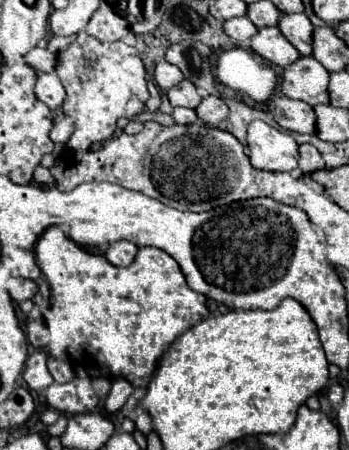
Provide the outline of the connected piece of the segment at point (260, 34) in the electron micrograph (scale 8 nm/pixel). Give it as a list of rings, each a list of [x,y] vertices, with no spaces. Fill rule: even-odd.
[[[261,27],[251,39],[251,49],[279,67],[285,67],[299,57],[297,49],[281,35],[277,27]]]

